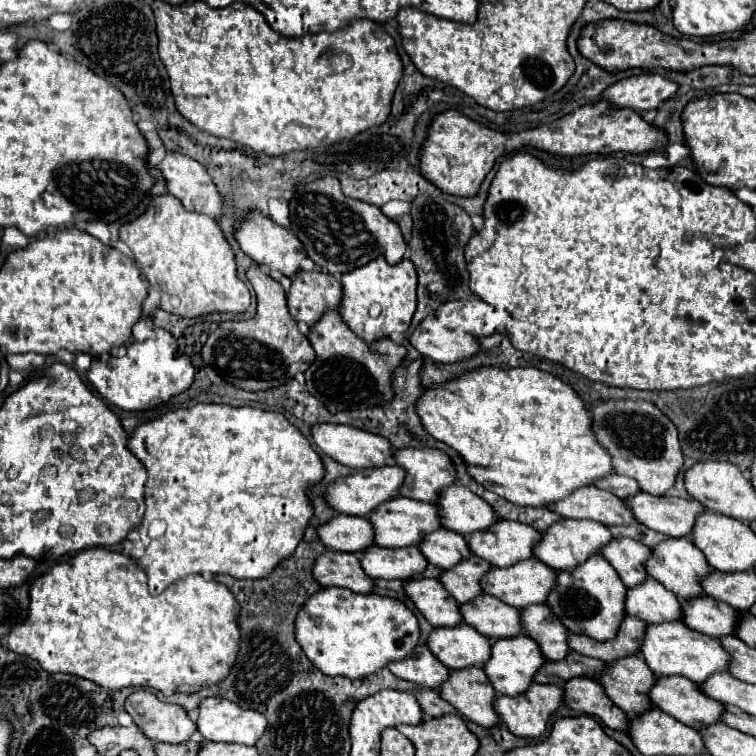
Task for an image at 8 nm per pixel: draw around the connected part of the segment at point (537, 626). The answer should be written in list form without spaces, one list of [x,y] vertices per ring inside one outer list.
[[[531,605],[525,607],[519,615],[523,631],[537,641],[543,657],[547,661],[563,659],[567,655],[567,635],[569,631],[551,615],[551,609],[547,605]]]

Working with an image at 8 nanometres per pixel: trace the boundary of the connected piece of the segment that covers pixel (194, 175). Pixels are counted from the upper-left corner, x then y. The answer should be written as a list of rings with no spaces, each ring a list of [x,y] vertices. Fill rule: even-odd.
[[[167,151],[163,161],[157,163],[157,169],[167,183],[167,191],[177,197],[187,211],[199,211],[209,217],[217,217],[223,211],[221,197],[209,173],[189,155]]]

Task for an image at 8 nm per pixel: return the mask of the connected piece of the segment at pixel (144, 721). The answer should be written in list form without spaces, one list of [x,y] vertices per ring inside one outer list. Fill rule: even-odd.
[[[133,691],[125,699],[125,711],[133,717],[135,725],[155,743],[183,743],[197,729],[183,707],[159,701],[149,691]]]

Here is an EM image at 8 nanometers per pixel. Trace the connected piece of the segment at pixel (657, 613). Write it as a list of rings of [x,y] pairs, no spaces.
[[[645,579],[643,583],[627,589],[625,613],[639,617],[645,623],[681,621],[679,599],[661,583],[655,583],[655,579]]]

